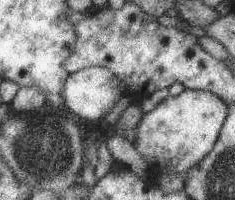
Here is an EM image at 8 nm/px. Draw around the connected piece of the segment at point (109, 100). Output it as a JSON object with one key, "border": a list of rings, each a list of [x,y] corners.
{"border":[[[86,67],[69,73],[64,81],[62,98],[71,112],[97,122],[120,98],[119,80],[104,67]]]}

